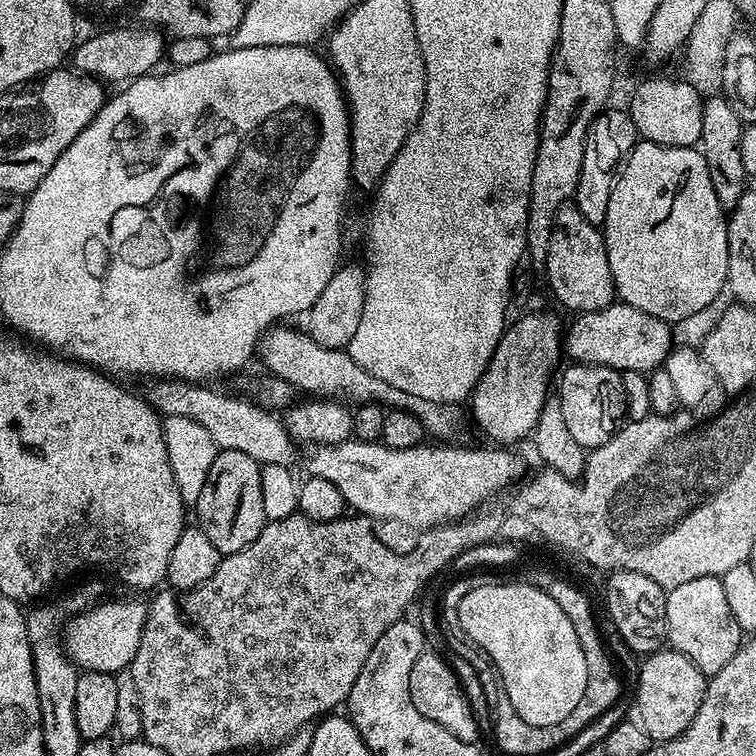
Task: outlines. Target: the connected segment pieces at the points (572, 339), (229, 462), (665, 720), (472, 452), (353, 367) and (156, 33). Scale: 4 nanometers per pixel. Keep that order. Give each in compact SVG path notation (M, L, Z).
M613 302L602 310L593 312L582 312L575 317L572 329L566 332L566 352L572 355L571 359L578 364L597 364L614 368L617 372L642 372L651 374L667 361L668 355L672 353L674 341L672 341L673 325L662 318L654 318L654 314L646 314L634 306L623 302Z
M219 449L210 466L210 474L206 474L206 486L202 486L202 494L198 494L198 502L194 506L195 523L218 546L221 557L234 554L258 534L262 534L268 520L262 504L261 465L250 454L242 454L242 450Z
M675 650L653 652L645 660L648 661L641 666L640 677L636 680L638 723L652 742L674 740L694 722L694 714L698 714L698 706L704 701L708 680L690 658Z
M353 438L341 444L313 447L306 472L334 482L353 513L376 522L389 520L408 528L435 530L473 515L474 510L487 505L484 503L491 496L525 479L524 460L516 450L508 446L487 447L431 448L428 442L421 442L417 448L394 450L383 442Z
M273 326L264 333L259 345L258 356L264 359L264 364L271 375L279 380L285 380L293 389L304 391L316 398L339 398L353 405L379 404L385 410L409 412L422 422L425 433L431 436L452 436L460 428L460 408L455 404L439 404L426 398L418 398L414 394L406 394L406 390L398 390L398 386L390 386L390 382L382 382L382 378L374 378L343 348L327 348L318 346L307 331L295 332L292 328Z
M139 26L140 28L112 28L109 32L100 32L89 40L81 39L75 45L70 60L75 71L86 76L94 76L109 85L137 80L139 76L147 76L159 60L166 56L166 36L159 28Z

